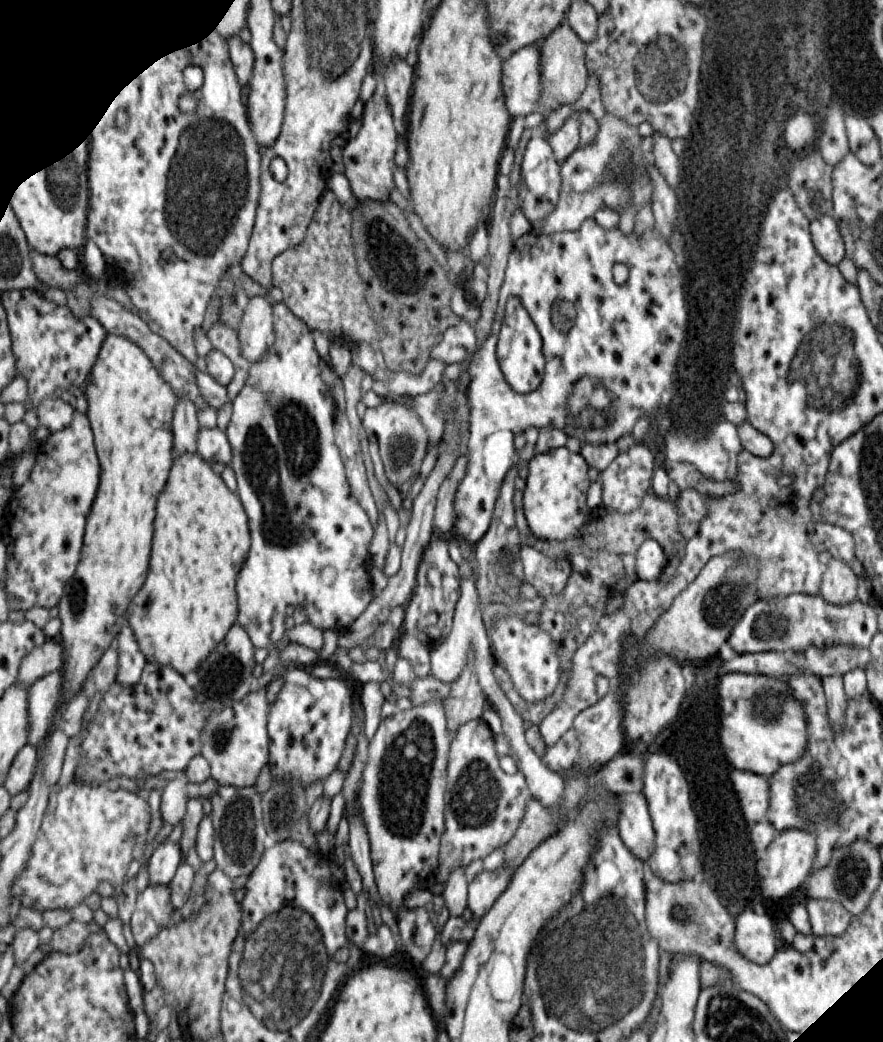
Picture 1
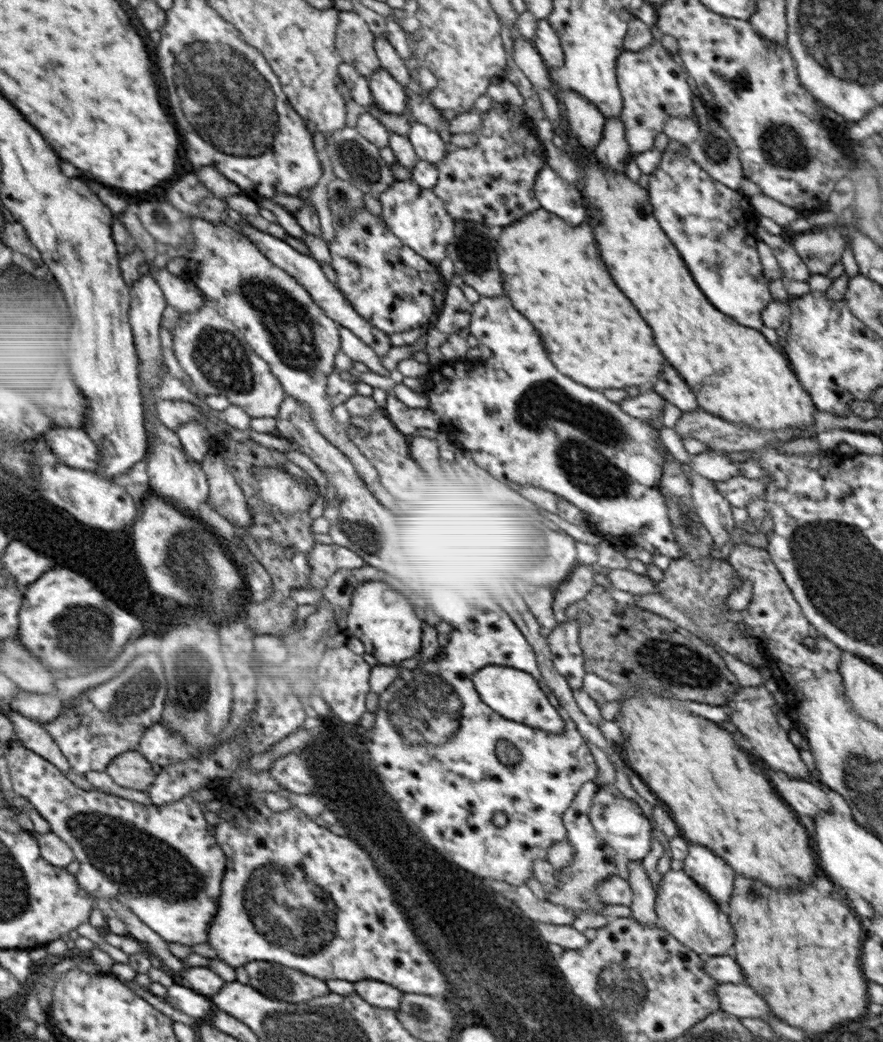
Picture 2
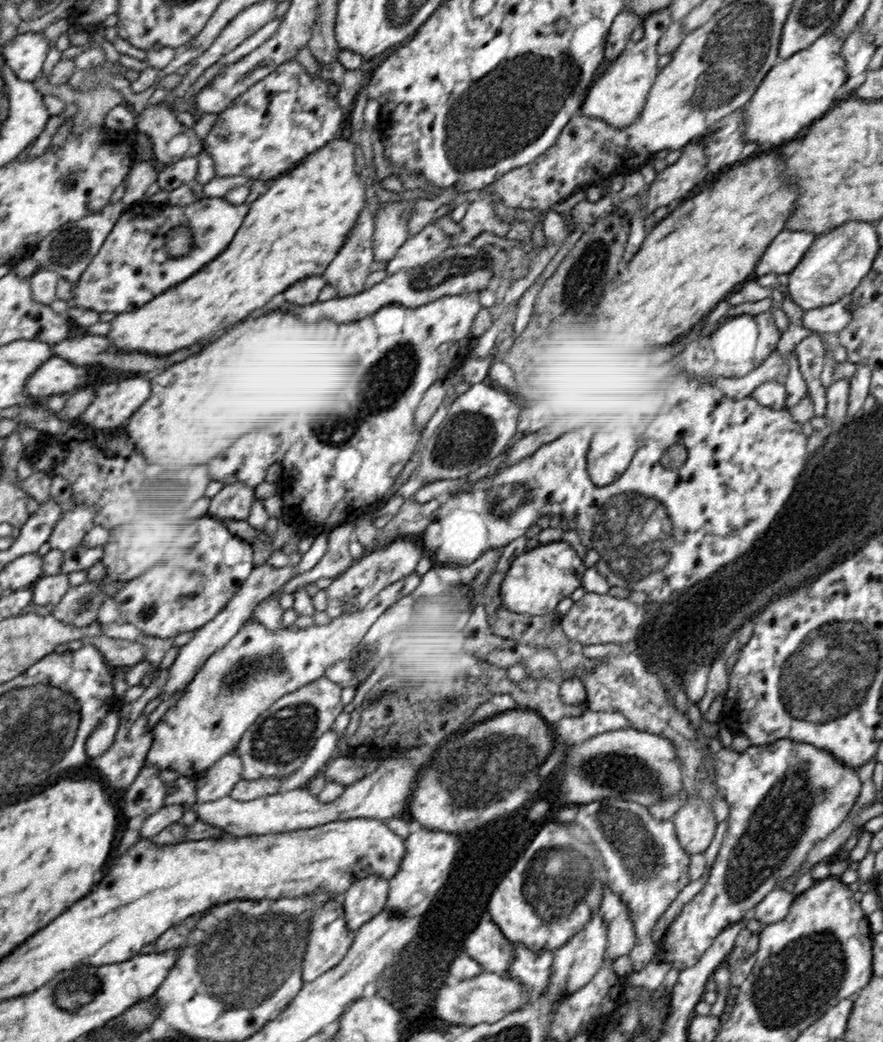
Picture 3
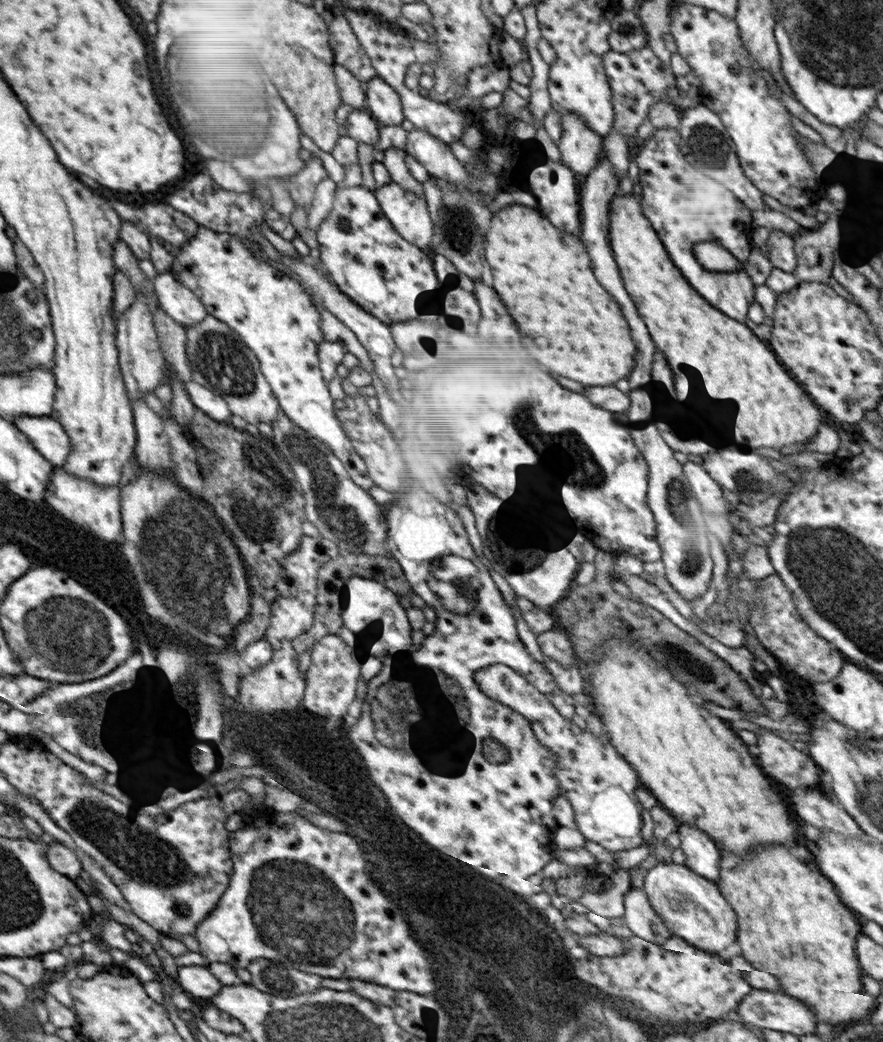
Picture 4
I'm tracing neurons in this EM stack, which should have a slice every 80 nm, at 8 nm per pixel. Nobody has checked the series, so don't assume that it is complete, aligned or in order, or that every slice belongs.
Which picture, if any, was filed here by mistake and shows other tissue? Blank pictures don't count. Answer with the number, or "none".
none

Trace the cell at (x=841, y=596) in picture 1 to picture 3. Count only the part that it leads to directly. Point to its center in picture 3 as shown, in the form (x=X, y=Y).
(x=696, y=822)

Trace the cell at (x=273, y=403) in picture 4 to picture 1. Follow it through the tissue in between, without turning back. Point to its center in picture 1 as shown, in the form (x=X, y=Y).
(x=484, y=804)

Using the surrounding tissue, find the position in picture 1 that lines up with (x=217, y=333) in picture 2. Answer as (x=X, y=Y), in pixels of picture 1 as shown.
(x=458, y=813)

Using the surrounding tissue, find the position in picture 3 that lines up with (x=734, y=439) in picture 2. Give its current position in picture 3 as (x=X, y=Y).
(x=359, y=229)

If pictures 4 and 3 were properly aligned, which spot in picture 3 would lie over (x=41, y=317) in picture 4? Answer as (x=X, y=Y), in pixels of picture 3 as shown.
(x=241, y=913)

